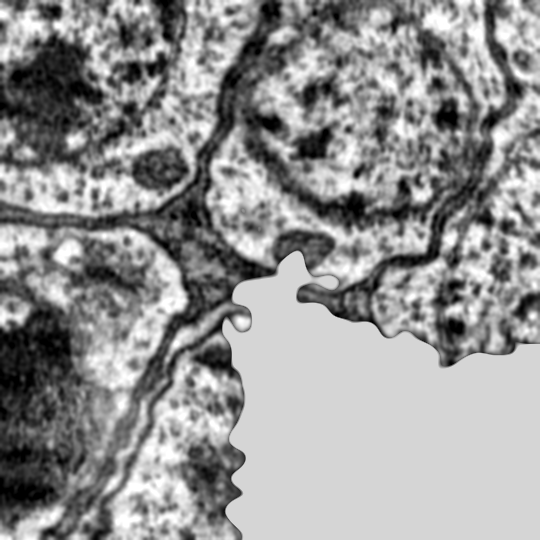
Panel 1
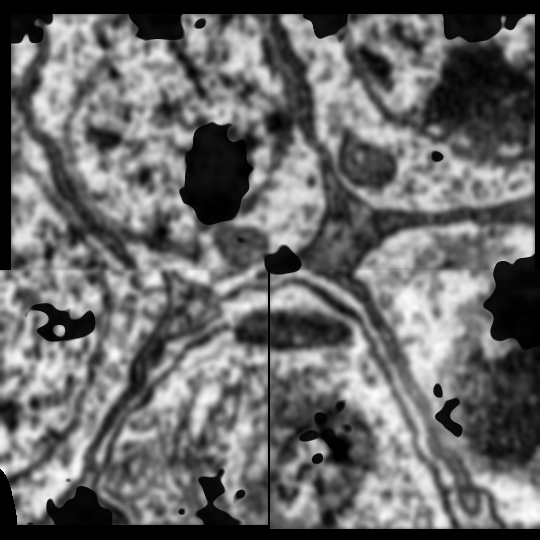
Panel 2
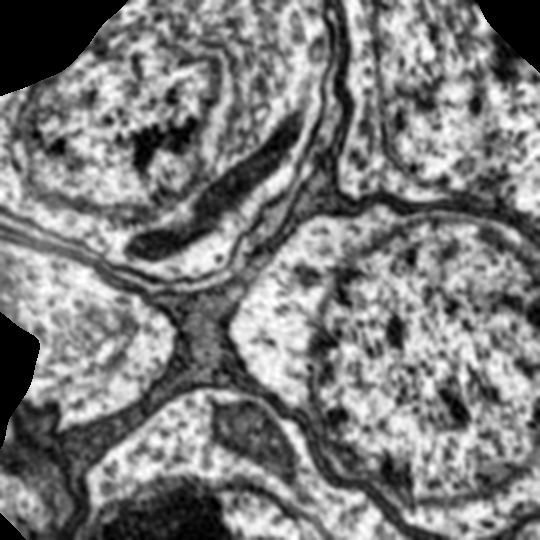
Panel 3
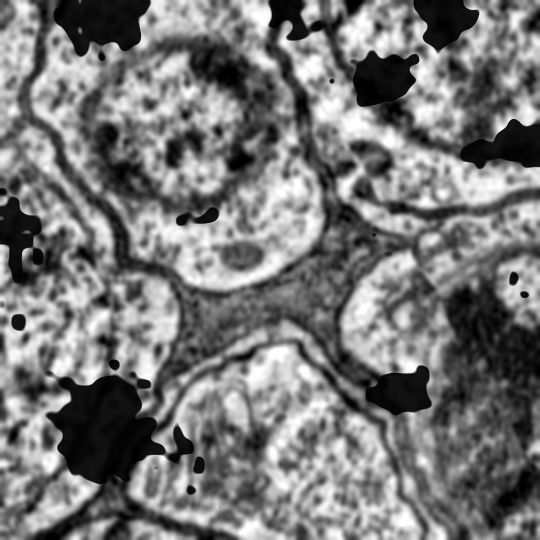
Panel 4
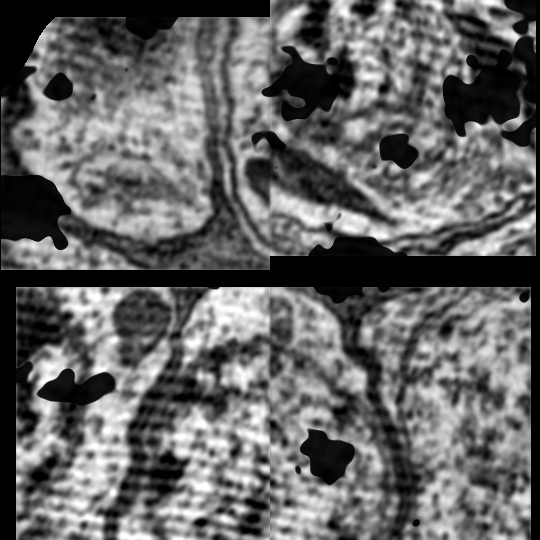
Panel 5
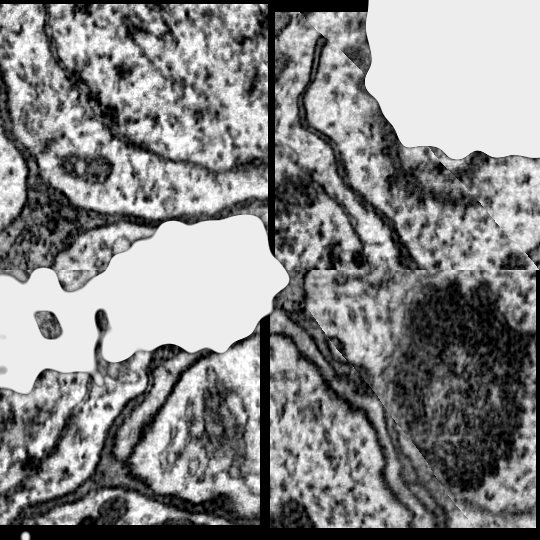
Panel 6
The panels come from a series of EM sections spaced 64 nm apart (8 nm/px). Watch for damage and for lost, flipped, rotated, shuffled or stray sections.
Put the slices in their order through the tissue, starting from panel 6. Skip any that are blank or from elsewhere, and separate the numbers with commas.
6, 4, 1, 2, 5, 3

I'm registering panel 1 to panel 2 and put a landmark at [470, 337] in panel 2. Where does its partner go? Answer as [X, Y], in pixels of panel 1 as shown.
[65, 365]

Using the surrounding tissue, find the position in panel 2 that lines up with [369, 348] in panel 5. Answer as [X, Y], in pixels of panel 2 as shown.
[141, 276]

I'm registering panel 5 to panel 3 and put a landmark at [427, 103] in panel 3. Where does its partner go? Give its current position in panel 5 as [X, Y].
[465, 342]

